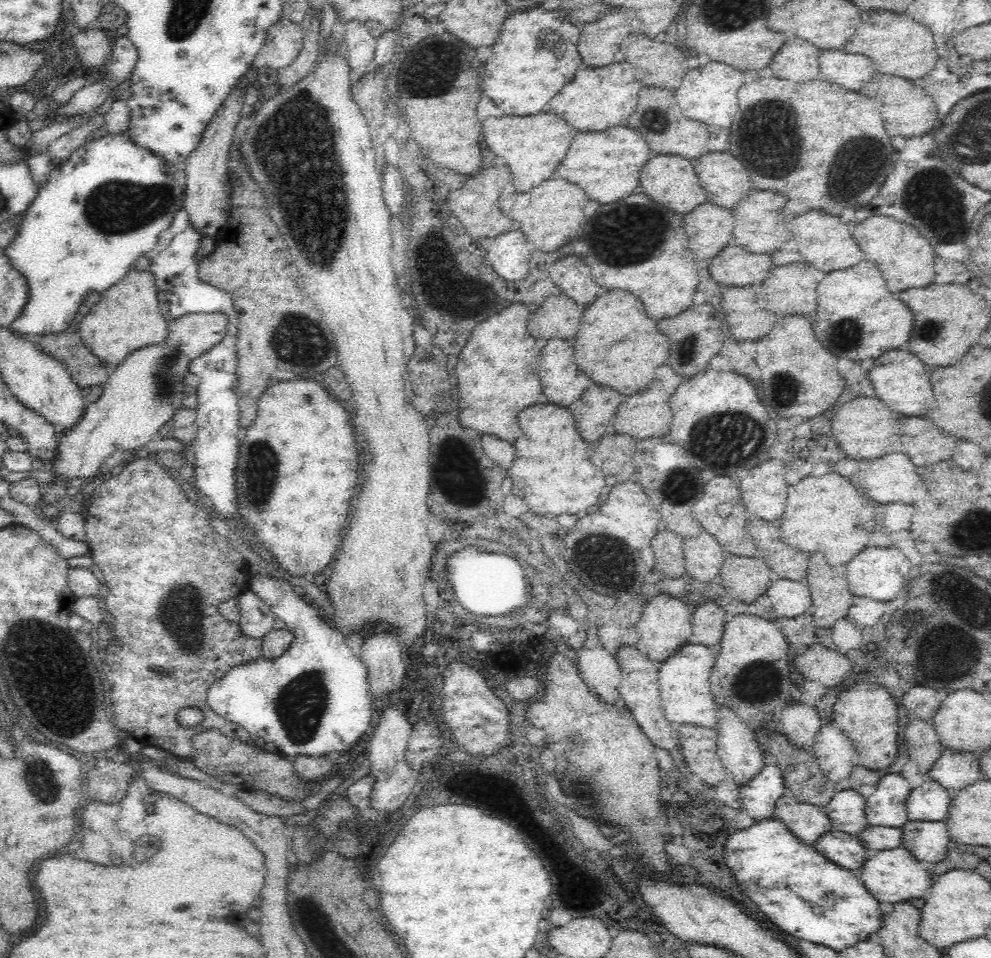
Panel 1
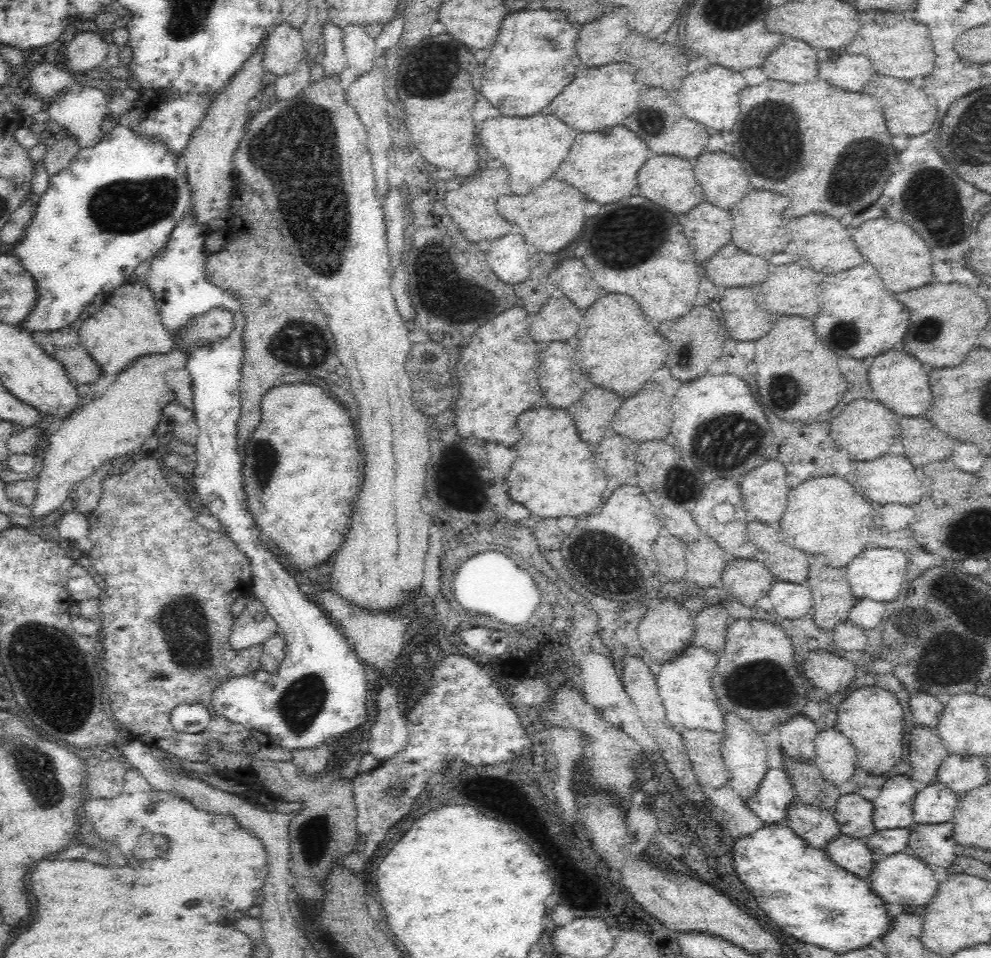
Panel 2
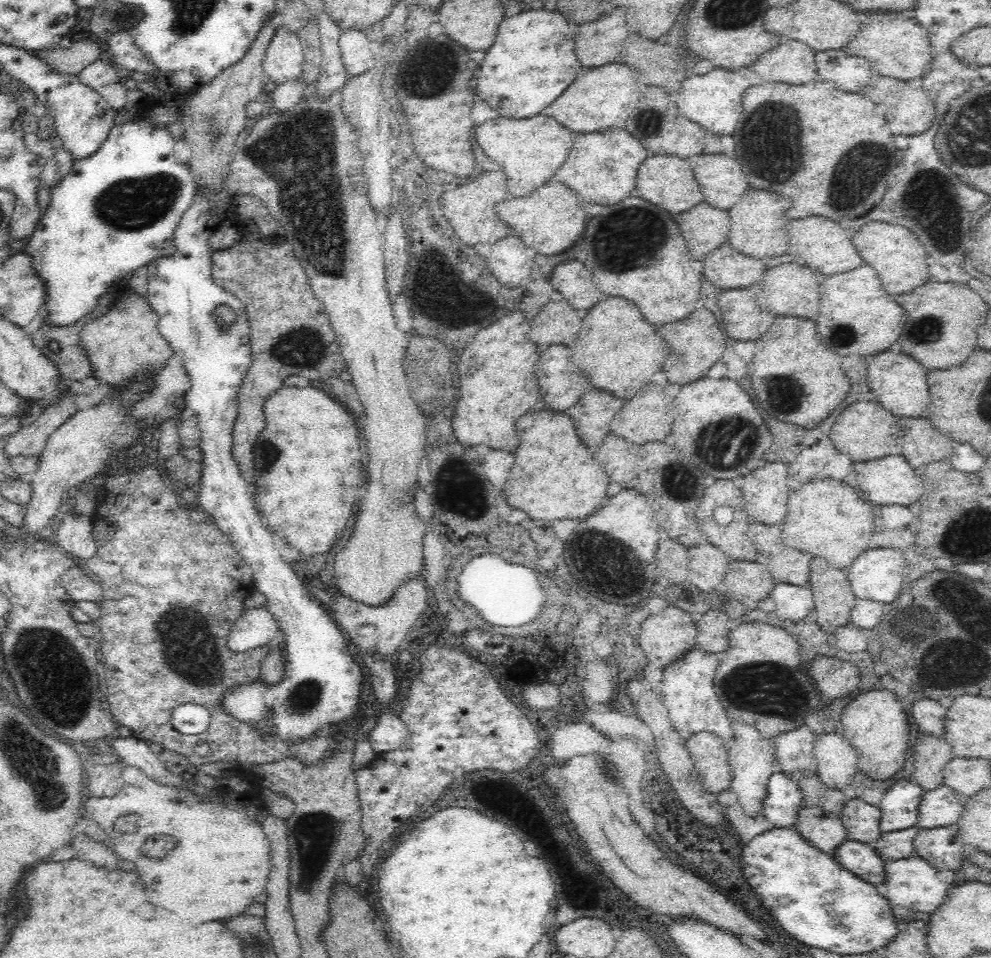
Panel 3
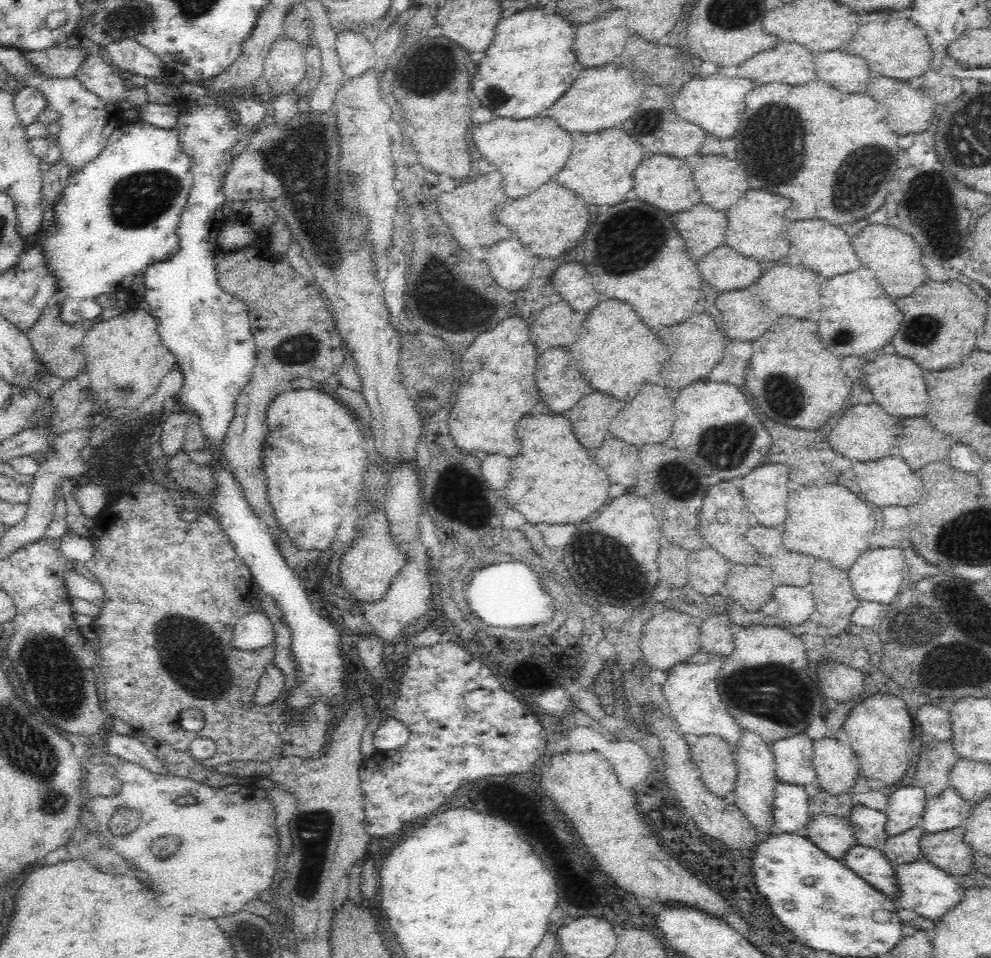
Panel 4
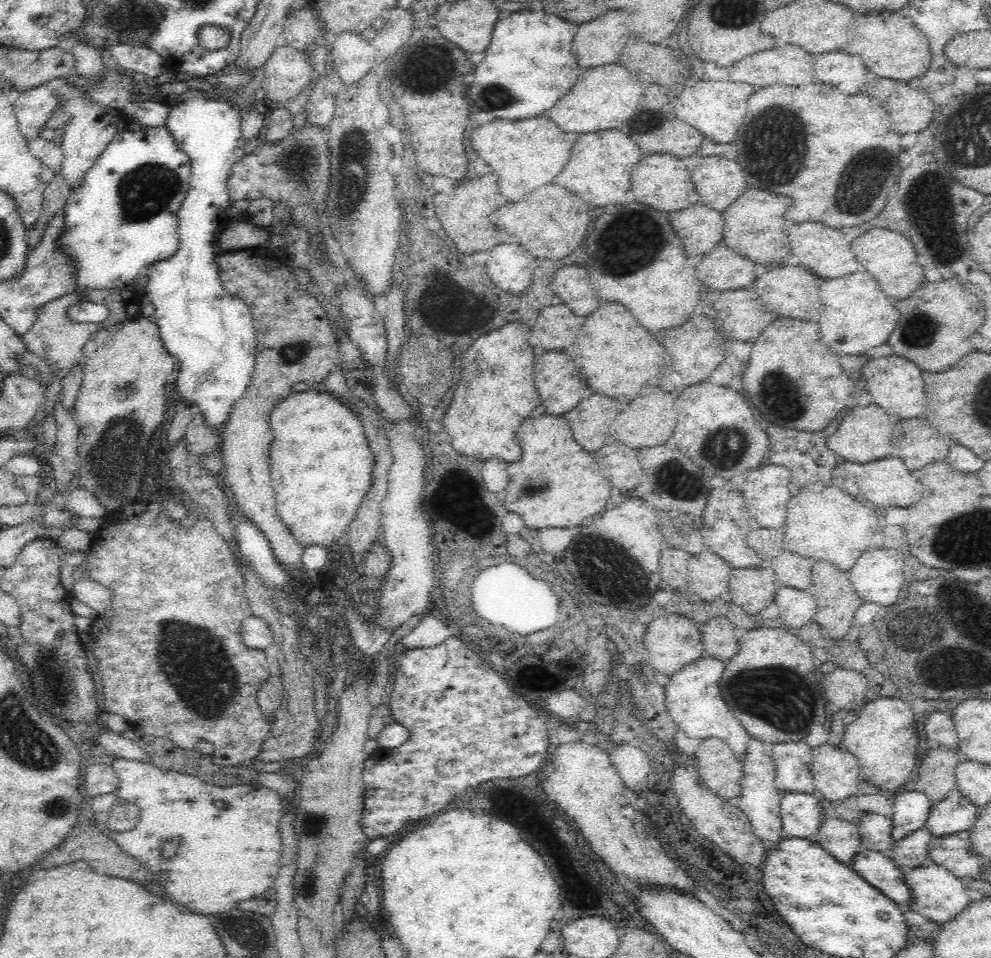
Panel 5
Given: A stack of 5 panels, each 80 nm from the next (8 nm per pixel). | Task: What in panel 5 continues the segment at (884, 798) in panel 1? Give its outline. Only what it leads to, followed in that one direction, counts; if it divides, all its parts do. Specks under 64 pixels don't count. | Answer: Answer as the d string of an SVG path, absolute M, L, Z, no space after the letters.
M919 788L901 793L895 800L894 818L891 819L894 842L904 840L906 836L924 828L933 807L927 794Z

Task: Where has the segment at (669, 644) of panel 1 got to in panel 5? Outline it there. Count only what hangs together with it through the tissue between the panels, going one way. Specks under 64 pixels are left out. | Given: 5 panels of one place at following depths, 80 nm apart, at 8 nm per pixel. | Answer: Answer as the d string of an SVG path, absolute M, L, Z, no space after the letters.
M684 616L654 618L647 626L643 640L643 646L646 646L645 660L650 662L654 670L658 670L658 674L669 677L676 674L676 671L682 670L684 665L698 660L704 652L696 624Z

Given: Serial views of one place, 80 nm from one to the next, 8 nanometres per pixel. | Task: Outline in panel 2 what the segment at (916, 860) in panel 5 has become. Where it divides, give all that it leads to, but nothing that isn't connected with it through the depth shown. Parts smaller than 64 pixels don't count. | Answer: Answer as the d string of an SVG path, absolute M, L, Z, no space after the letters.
M909 828L877 830L875 833L874 836L870 836L864 842L870 849L876 863L886 857L908 852Z

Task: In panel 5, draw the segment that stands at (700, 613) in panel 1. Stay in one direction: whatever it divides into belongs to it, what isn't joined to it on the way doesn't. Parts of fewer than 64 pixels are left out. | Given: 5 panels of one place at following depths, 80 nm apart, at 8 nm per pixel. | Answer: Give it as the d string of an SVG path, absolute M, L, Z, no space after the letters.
M714 618L706 622L706 630L701 641L706 646L706 654L721 661L729 661L739 651L739 644L734 638L734 628L726 618Z

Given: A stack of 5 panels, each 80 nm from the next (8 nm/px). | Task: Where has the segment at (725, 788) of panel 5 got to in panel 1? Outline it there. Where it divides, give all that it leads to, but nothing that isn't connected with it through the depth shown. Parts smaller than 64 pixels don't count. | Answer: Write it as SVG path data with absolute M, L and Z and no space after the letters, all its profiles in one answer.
M682 725L677 733L689 772L711 787L718 786L728 774L717 753L717 729Z

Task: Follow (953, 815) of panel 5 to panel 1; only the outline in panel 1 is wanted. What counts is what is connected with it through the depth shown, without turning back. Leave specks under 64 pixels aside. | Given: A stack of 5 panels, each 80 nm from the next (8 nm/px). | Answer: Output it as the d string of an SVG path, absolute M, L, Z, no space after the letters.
M926 779L908 797L906 811L911 821L940 822L948 818L952 793L938 782Z

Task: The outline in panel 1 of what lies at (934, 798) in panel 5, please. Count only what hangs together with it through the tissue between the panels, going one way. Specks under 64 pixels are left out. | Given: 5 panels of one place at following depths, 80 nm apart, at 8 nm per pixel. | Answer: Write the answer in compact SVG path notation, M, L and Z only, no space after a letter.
M912 717L905 732L904 747L909 752L909 758L916 763L918 773L929 779L929 770L944 752L933 723Z

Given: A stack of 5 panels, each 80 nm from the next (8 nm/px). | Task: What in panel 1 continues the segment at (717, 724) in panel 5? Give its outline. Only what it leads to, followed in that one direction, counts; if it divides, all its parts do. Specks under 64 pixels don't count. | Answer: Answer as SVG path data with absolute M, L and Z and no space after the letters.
M698 644L681 646L674 656L662 661L658 668L659 693L665 717L671 723L716 728L717 704L709 681L716 660L716 649Z

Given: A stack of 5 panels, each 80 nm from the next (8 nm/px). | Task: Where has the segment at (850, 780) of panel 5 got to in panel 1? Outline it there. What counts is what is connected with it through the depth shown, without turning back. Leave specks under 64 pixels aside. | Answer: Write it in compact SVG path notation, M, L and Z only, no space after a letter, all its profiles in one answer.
M836 724L821 725L818 734L815 736L813 744L813 754L818 762L819 769L826 774L828 781L835 785L839 780L848 778L855 767L855 748L852 741L842 732Z

